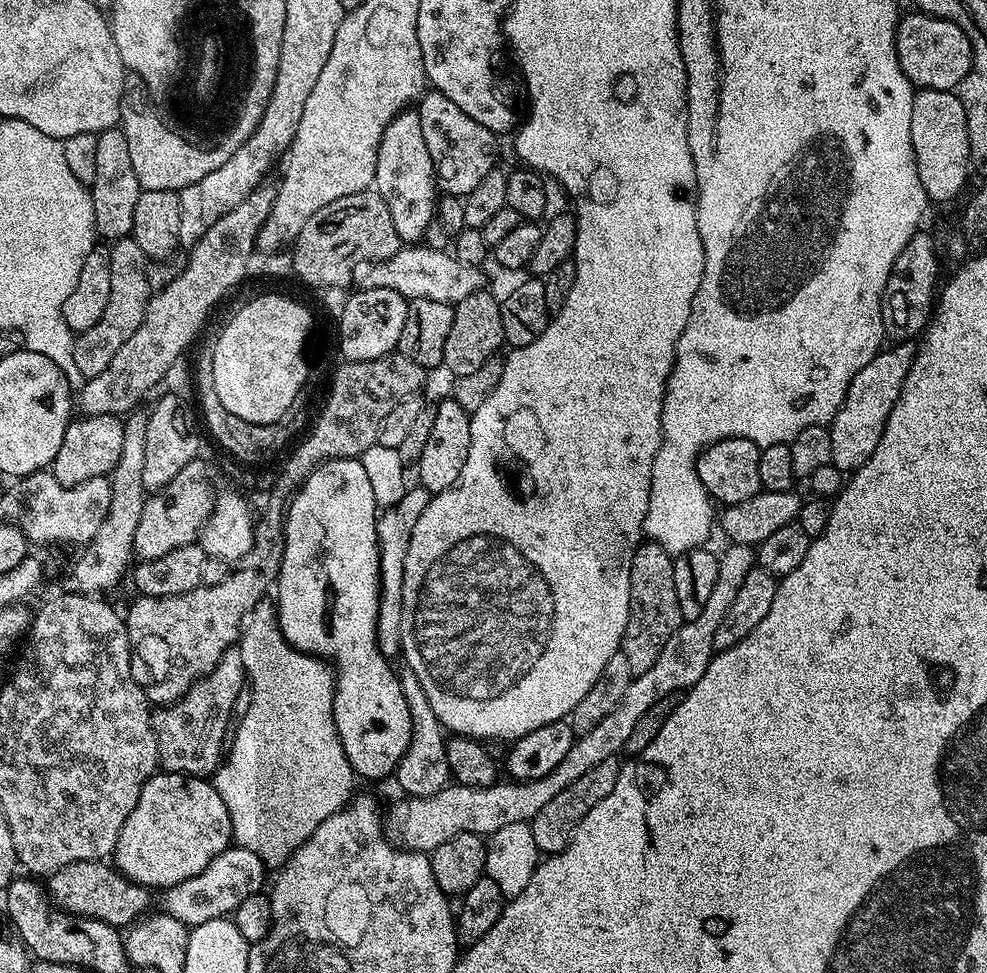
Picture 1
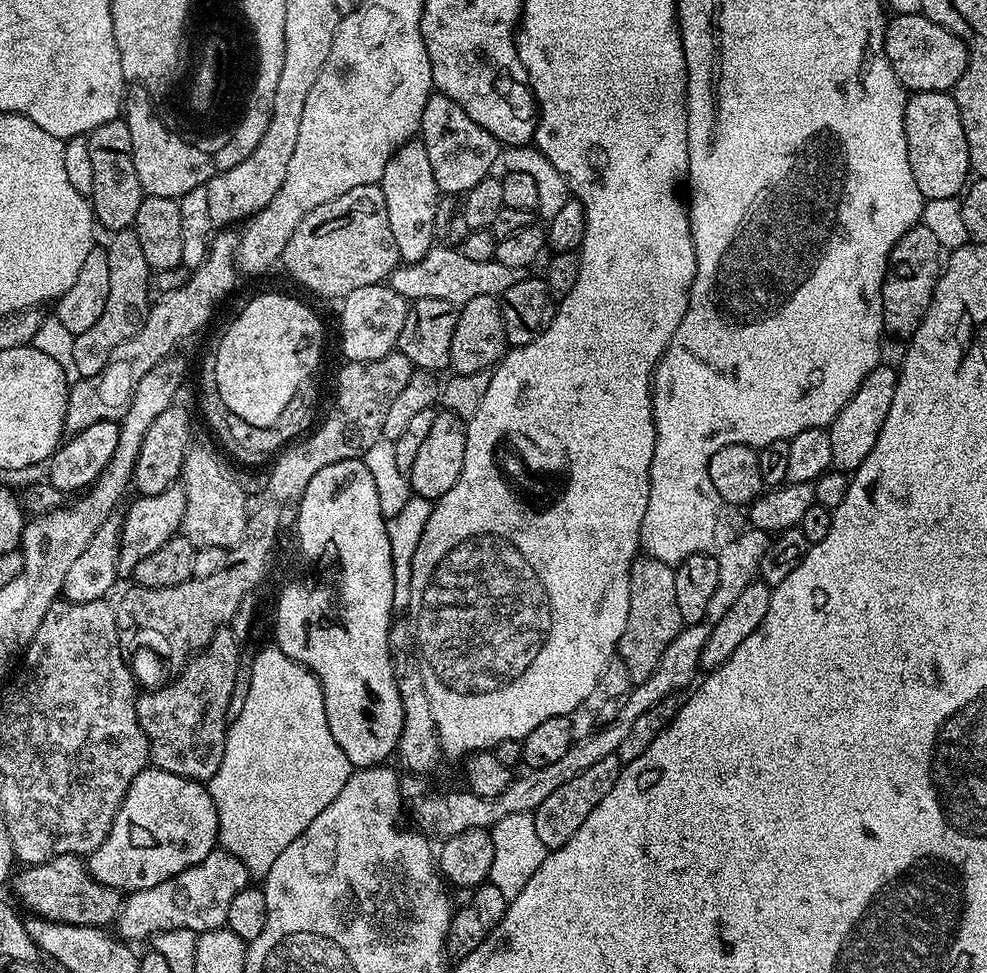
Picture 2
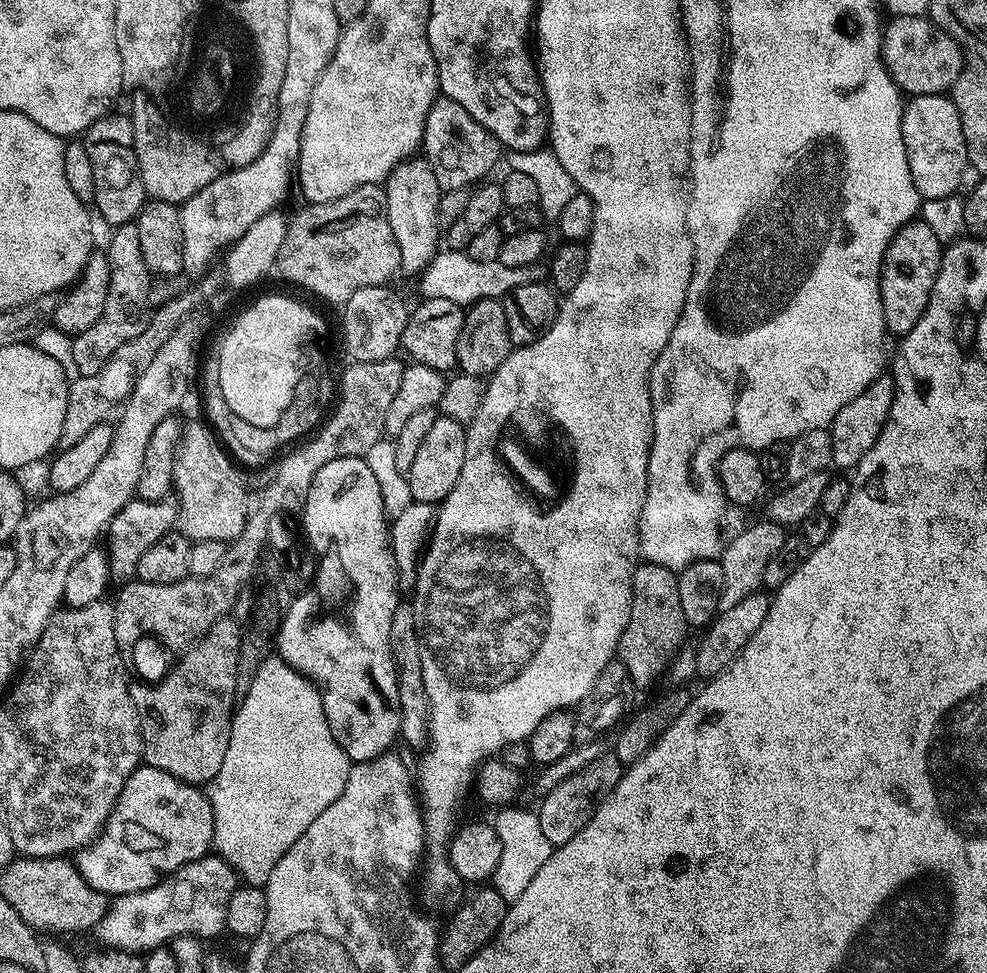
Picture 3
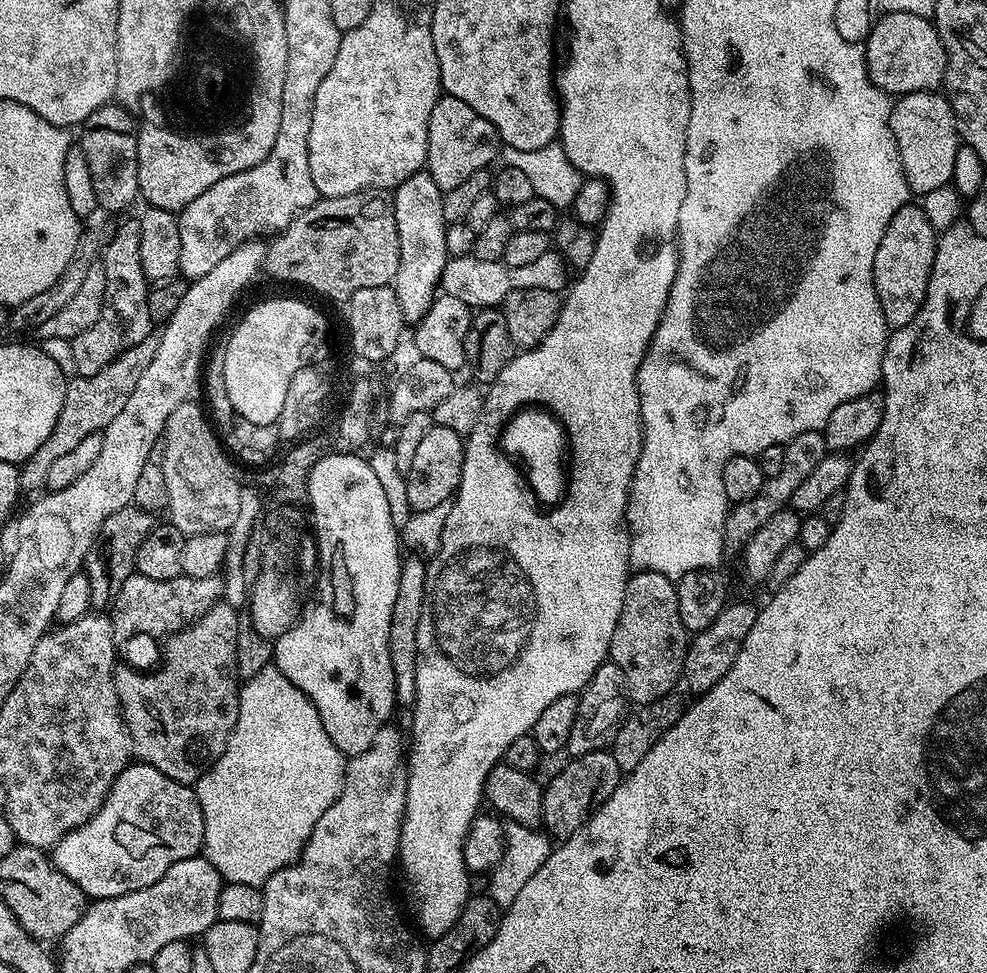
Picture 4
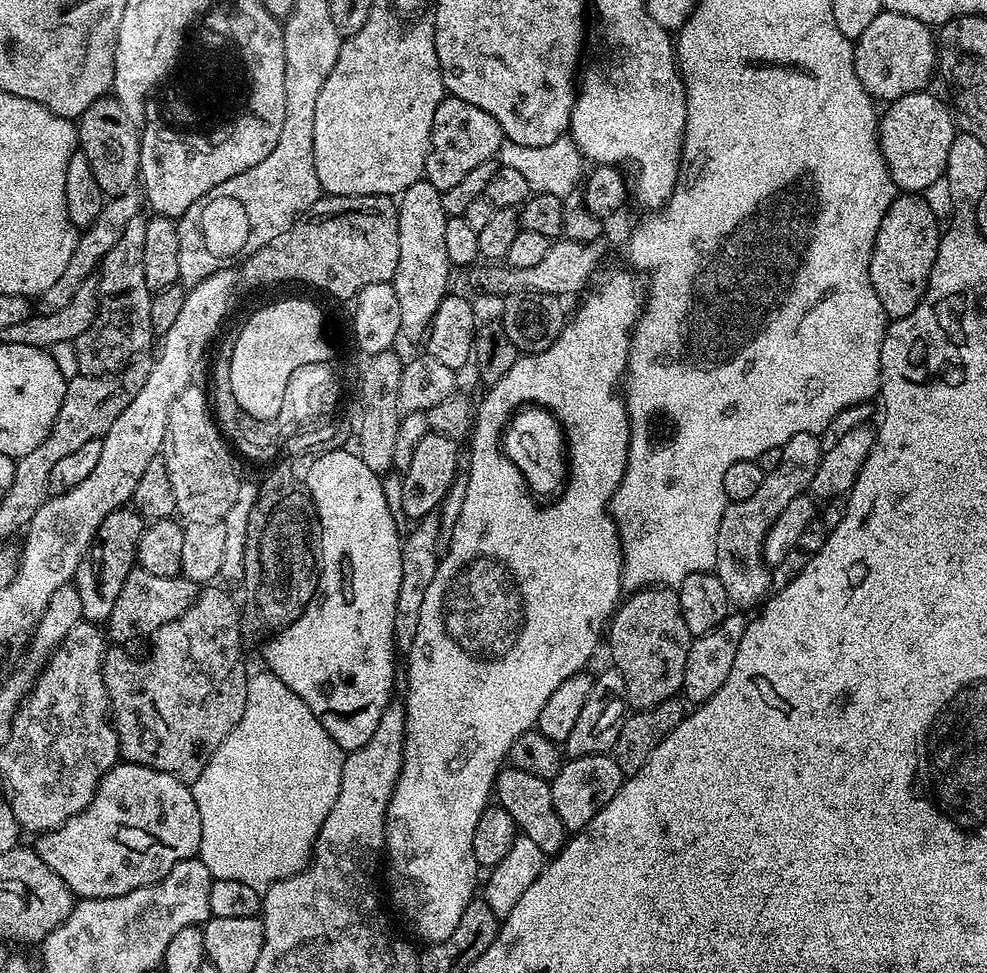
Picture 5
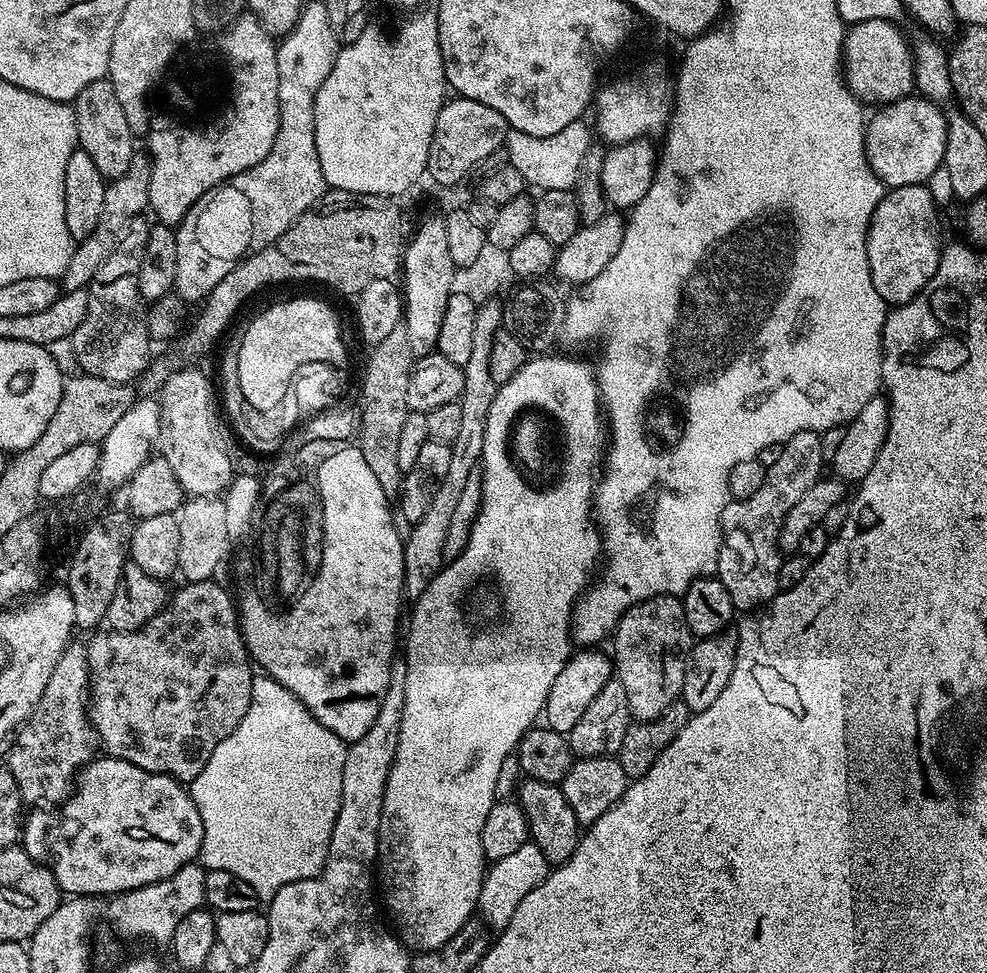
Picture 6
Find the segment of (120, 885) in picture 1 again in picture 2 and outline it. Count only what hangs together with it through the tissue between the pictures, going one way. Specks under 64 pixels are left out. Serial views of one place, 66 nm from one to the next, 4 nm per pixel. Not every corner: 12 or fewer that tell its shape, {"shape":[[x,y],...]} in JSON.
{"shape":[[79,856],[21,867],[11,877],[33,916],[99,928],[121,893]]}

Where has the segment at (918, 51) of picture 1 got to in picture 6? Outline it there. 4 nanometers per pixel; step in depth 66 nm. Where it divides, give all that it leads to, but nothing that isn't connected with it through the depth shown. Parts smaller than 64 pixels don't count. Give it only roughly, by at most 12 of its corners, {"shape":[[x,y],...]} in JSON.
{"shape":[[891,20],[844,34],[844,82],[868,106],[916,88],[913,45]]}

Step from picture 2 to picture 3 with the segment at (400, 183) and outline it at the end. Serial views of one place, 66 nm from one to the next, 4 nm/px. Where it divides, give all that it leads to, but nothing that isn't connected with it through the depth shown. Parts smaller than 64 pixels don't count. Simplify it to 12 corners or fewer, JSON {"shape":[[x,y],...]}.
{"shape":[[427,159],[382,185],[400,272],[419,277],[442,244],[442,189]]}

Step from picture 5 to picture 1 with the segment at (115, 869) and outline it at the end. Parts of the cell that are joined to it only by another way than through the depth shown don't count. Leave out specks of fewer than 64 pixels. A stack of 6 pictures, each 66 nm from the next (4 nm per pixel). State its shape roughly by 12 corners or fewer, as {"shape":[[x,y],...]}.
{"shape":[[160,770],[118,834],[114,867],[163,890],[232,843],[215,783]]}

